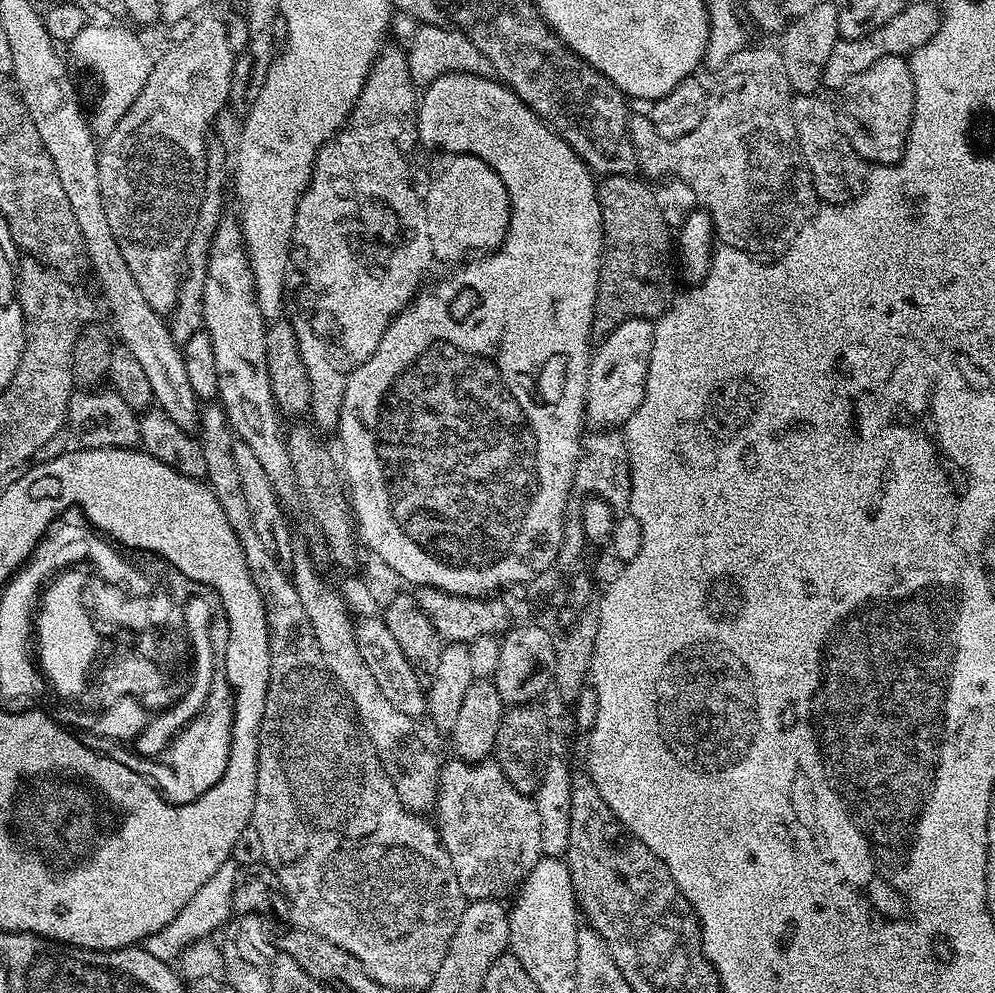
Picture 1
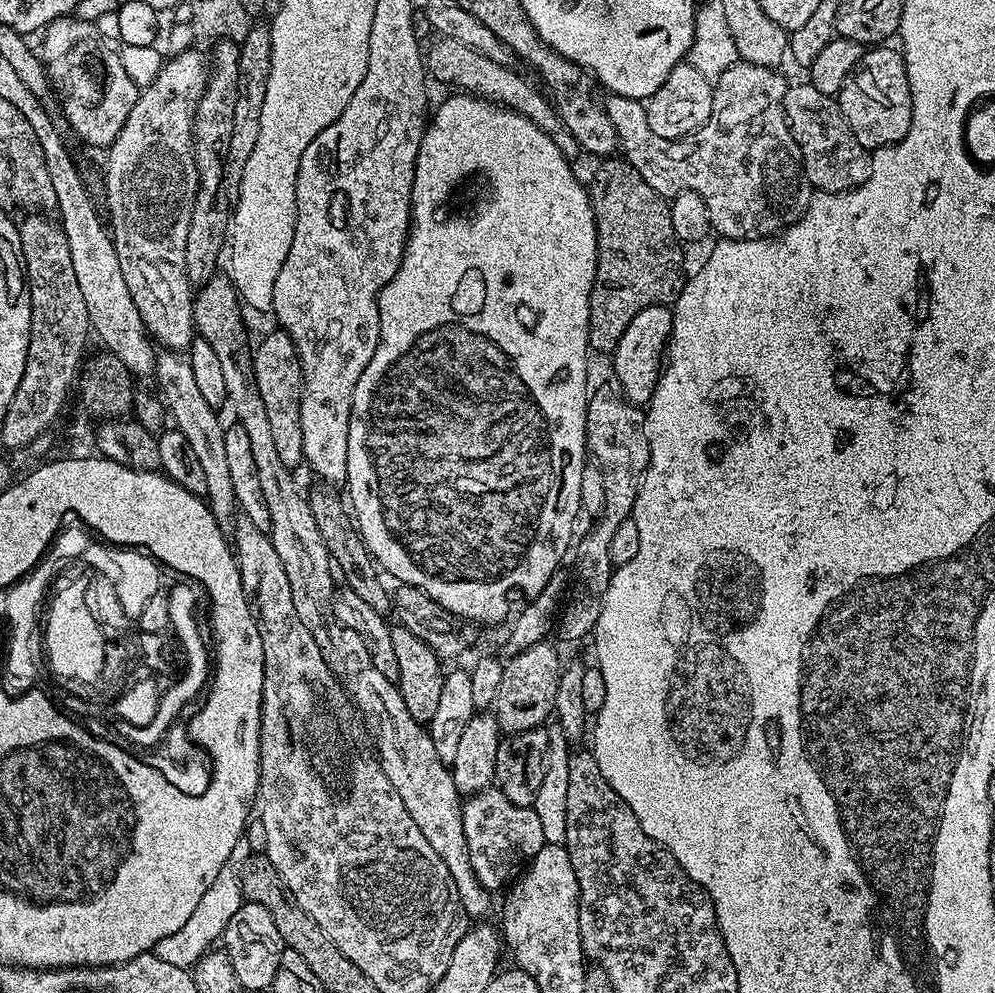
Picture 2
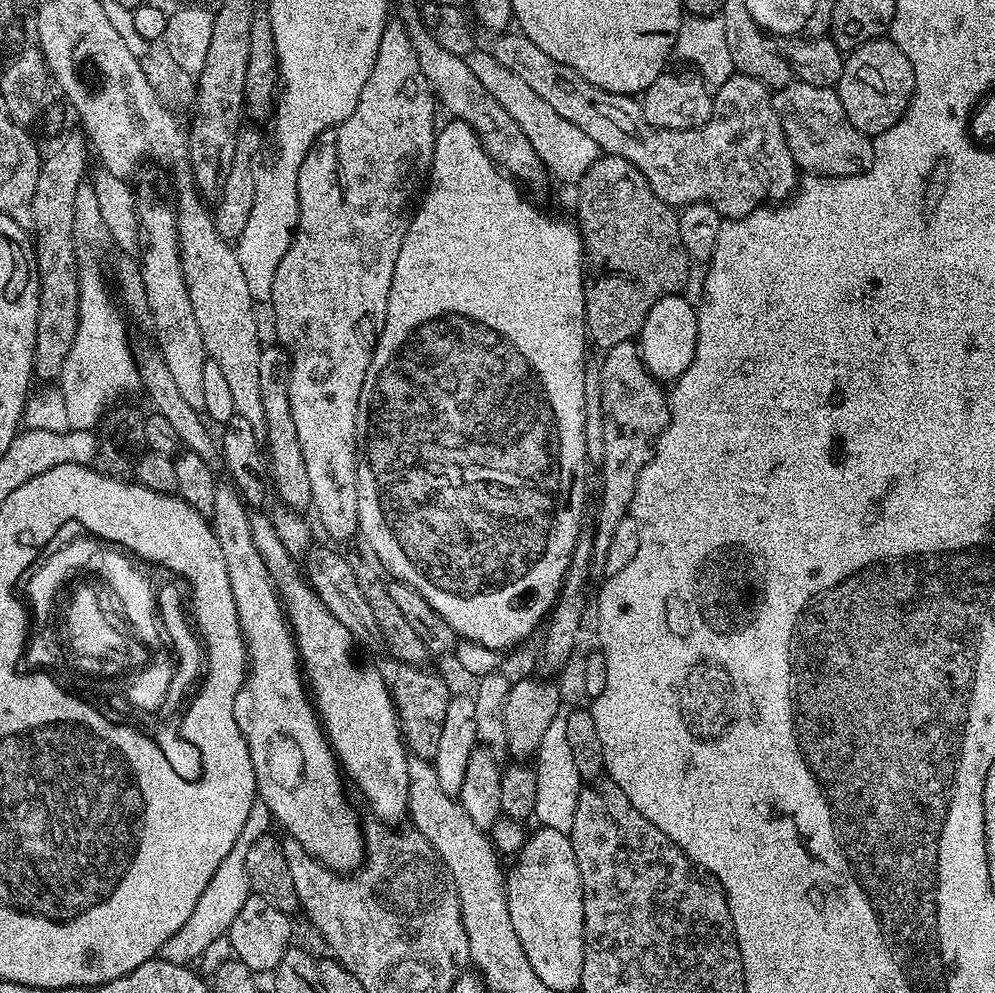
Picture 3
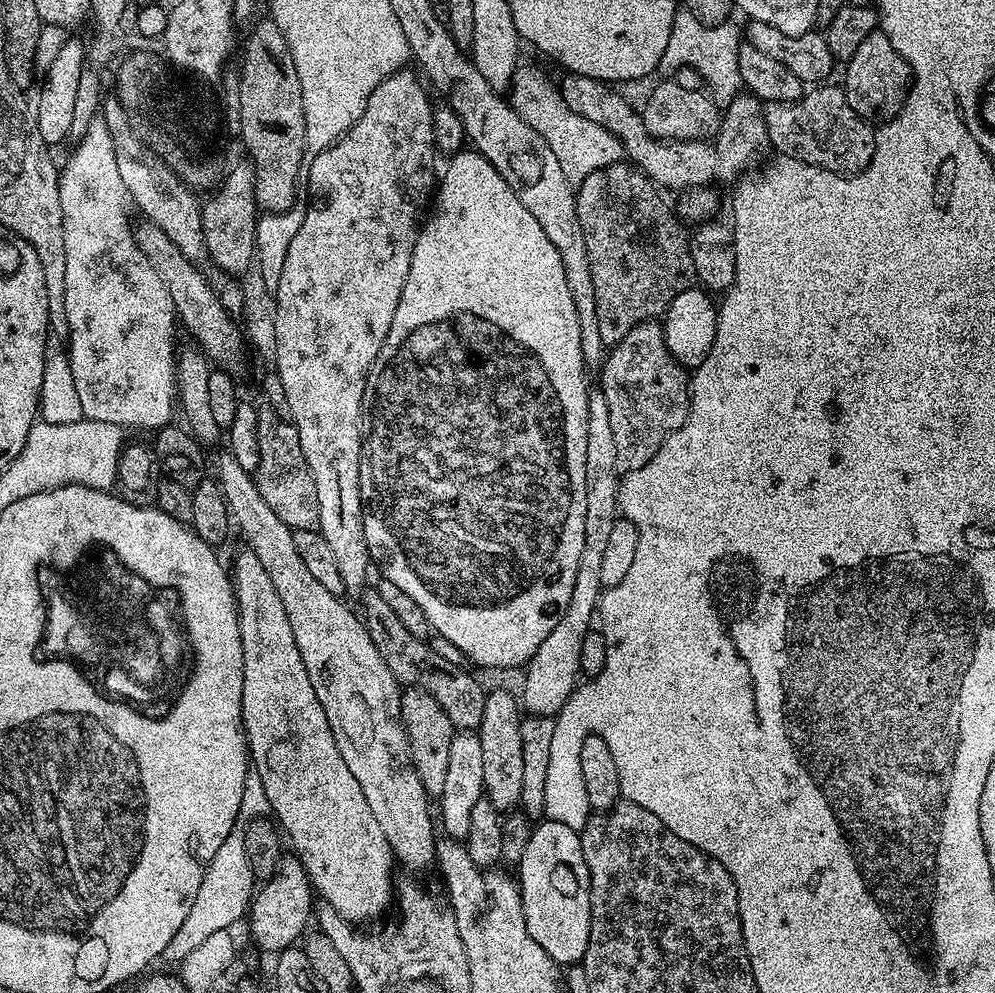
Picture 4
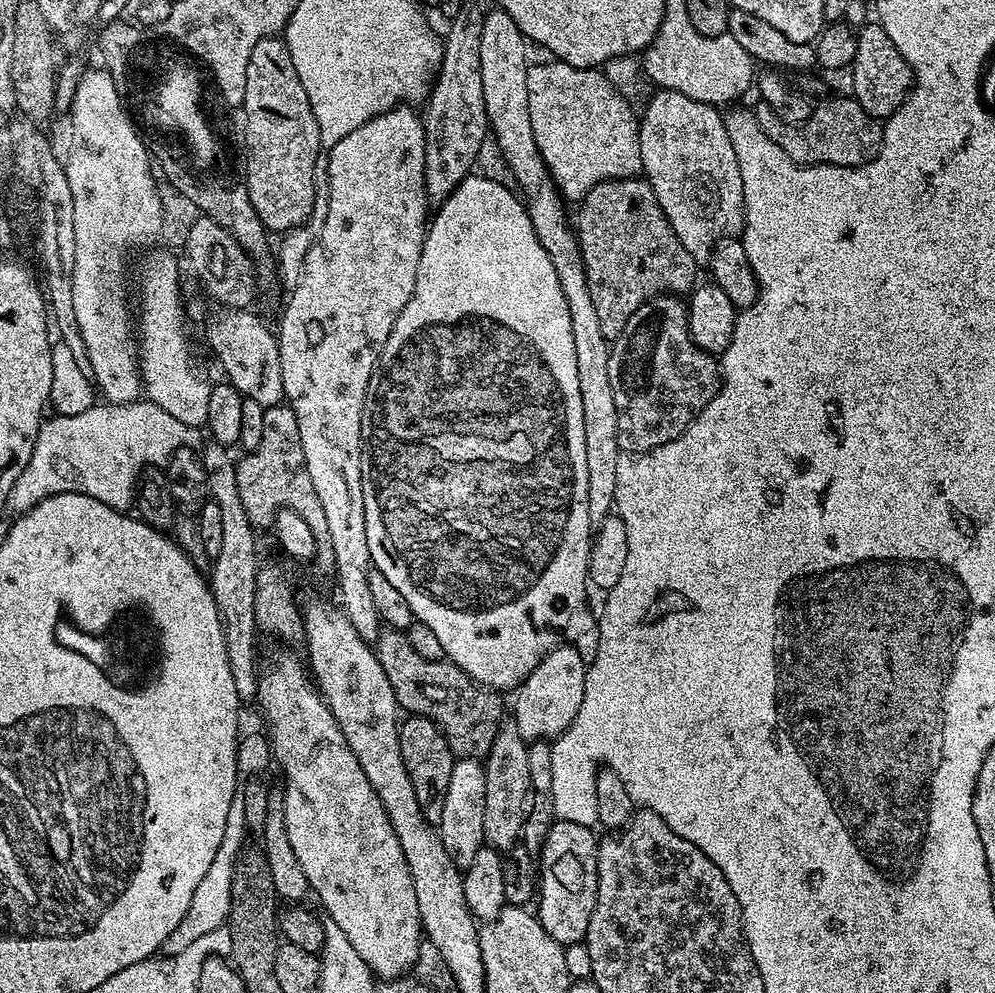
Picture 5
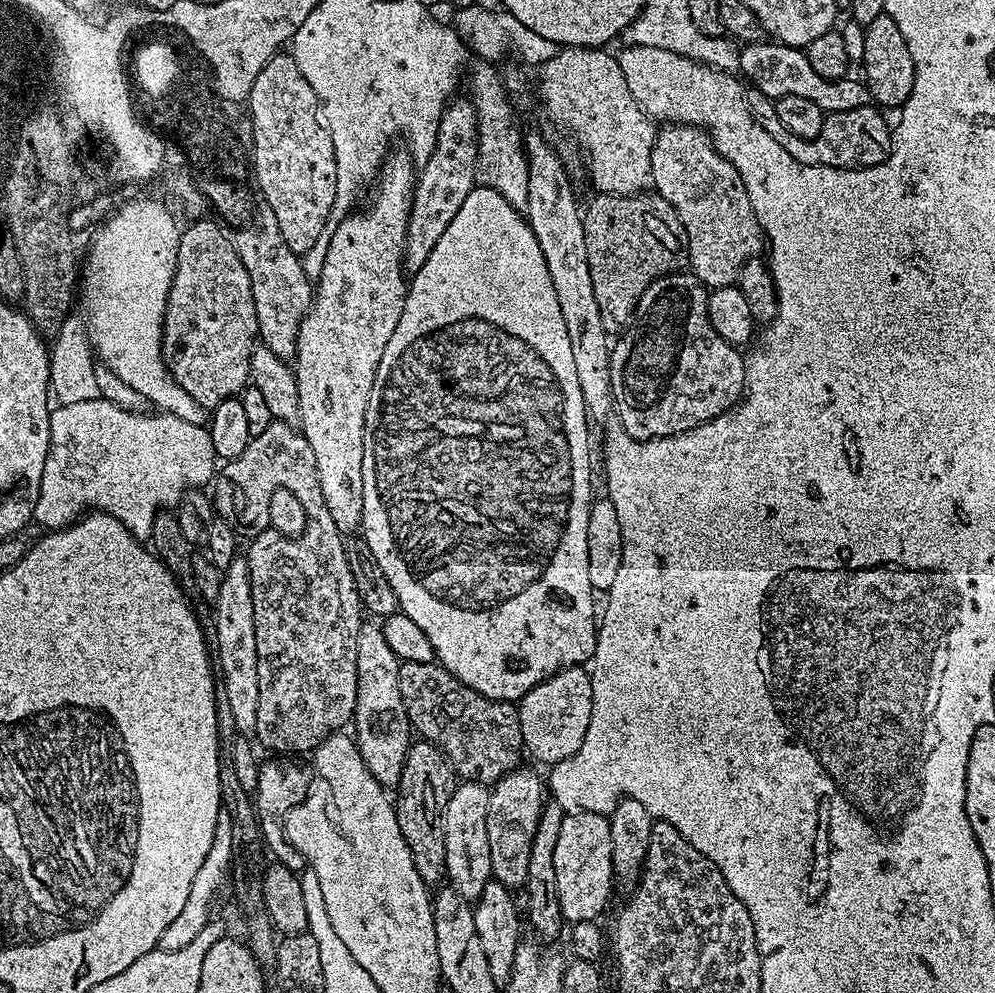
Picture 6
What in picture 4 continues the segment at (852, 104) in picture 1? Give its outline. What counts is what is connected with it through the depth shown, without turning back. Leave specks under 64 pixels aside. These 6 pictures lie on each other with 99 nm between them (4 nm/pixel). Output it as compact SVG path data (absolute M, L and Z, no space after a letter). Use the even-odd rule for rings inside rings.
M879 30L872 32L858 50L846 62L842 87L850 106L863 120L887 122L900 113L900 107L908 96L910 69L908 63L894 50L890 38Z

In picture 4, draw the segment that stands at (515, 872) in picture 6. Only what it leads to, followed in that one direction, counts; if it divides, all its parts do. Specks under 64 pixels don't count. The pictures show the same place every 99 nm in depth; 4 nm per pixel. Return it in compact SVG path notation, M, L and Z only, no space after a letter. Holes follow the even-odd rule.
M492 689L485 695L482 722L476 729L481 743L483 786L486 799L499 812L511 811L522 790L523 761L521 738L522 708L506 690Z

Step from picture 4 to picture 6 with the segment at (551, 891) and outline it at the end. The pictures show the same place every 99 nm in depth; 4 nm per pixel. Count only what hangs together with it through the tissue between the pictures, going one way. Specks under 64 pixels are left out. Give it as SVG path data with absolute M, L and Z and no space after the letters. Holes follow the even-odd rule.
M577 810L569 812L562 822L560 831L560 841L554 850L554 875L558 886L558 902L564 915L565 921L569 925L587 920L599 921L600 915L604 912L604 907L608 904L608 899L612 896L612 842L610 840L610 826L608 816L603 812L588 812Z

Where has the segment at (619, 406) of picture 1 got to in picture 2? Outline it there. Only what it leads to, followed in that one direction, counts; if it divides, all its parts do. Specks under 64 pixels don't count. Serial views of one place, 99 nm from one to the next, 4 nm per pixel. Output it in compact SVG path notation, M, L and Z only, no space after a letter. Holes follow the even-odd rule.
M655 304L646 306L646 310L638 310L638 314L634 314L634 322L630 322L622 338L618 338L618 346L610 353L610 360L612 372L620 383L619 391L629 404L644 406L652 399L652 391L660 380L671 329L671 307L667 304Z

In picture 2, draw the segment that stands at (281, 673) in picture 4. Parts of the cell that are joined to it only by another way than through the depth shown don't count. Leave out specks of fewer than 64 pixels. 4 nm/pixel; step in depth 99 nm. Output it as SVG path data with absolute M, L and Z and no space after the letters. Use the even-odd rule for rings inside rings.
M160 350L156 353L156 371L154 373L155 387L158 395L168 409L168 415L174 427L186 434L186 442L198 457L202 471L206 473L206 503L214 514L218 526L225 534L231 533L236 522L238 509L234 498L234 486L230 483L230 469L226 463L225 425L220 424L217 409L206 402L206 398L198 391L194 383L194 370L190 370L190 362L181 353Z

